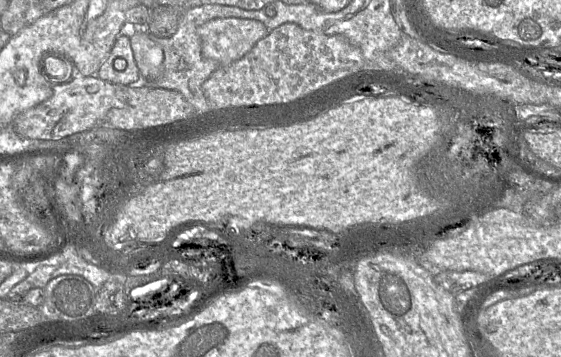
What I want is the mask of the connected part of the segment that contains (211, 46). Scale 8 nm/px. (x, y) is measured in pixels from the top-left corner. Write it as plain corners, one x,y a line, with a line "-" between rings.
232,17
214,18
197,28
202,55
205,58
217,61
220,66
230,65
234,61
242,58
267,33
267,28
259,21

